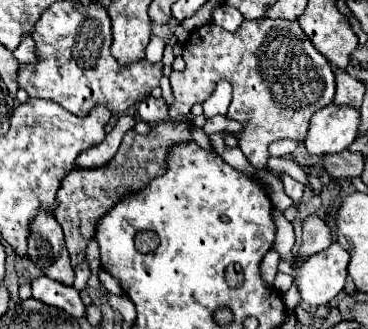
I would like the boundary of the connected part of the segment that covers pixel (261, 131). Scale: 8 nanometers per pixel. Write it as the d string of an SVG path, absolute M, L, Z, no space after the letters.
M247 20L241 28L241 32L231 34L225 32L217 24L205 24L189 34L189 38L183 44L183 60L185 70L183 72L171 72L171 90L173 90L173 104L167 104L163 98L148 96L139 104L139 118L147 124L159 122L159 120L183 120L179 116L189 116L191 106L195 102L205 102L217 82L225 78L233 86L233 100L229 106L227 116L233 120L239 120L243 124L243 132L239 134L239 148L249 158L249 162L255 168L267 168L267 146L281 138L293 138L293 140L305 140L309 130L309 118L315 110L327 106L333 102L335 96L335 76L329 60L321 56L321 52L309 44L309 38L305 36L303 28L297 20Z

